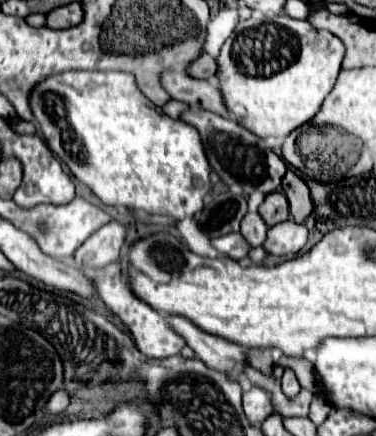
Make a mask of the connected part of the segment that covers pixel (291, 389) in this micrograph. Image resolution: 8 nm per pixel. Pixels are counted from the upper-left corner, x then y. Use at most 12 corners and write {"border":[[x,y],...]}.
{"border":[[285,367],[283,391],[287,397],[299,393],[293,369]]}

